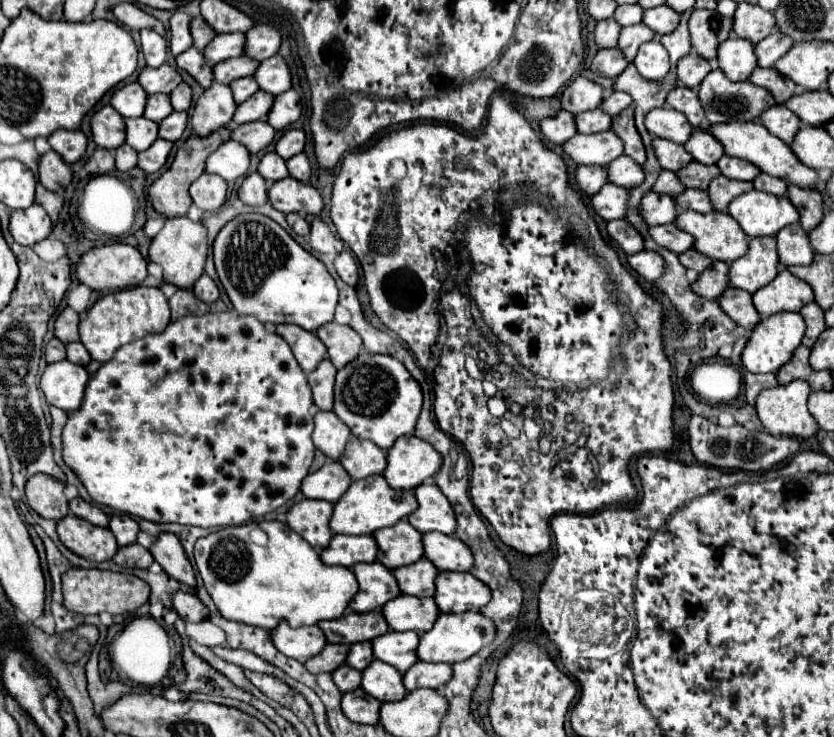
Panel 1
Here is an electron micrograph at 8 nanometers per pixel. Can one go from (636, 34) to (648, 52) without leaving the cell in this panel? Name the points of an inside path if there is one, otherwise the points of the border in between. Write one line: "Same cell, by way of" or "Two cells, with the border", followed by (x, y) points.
Two cells, with the border (631, 63), (635, 60), (639, 47), (643, 45), (643, 43), (648, 43), (649, 41), (652, 41), (654, 40), (654, 38), (657, 37)

